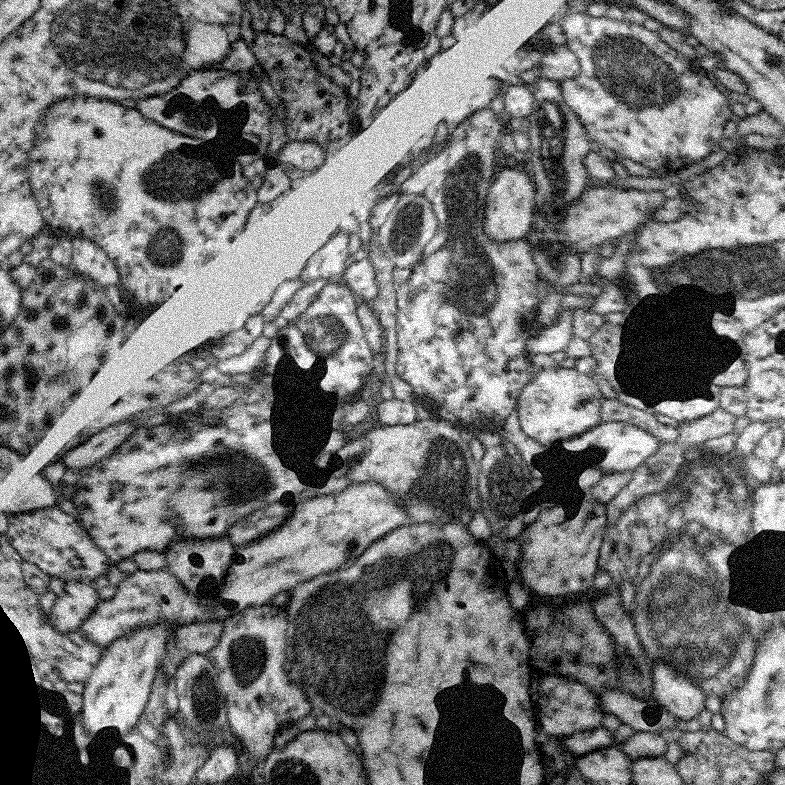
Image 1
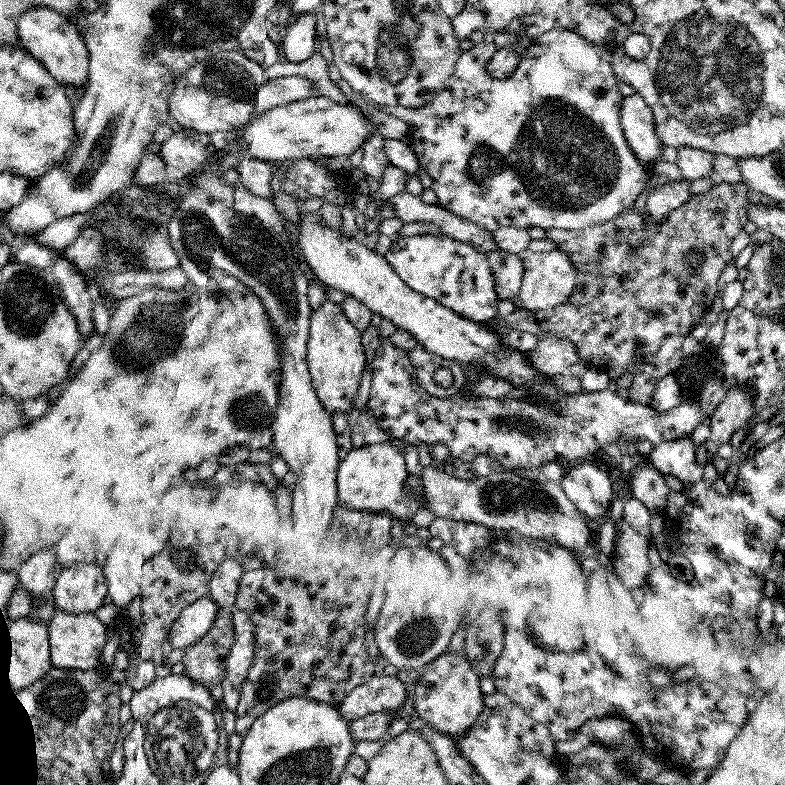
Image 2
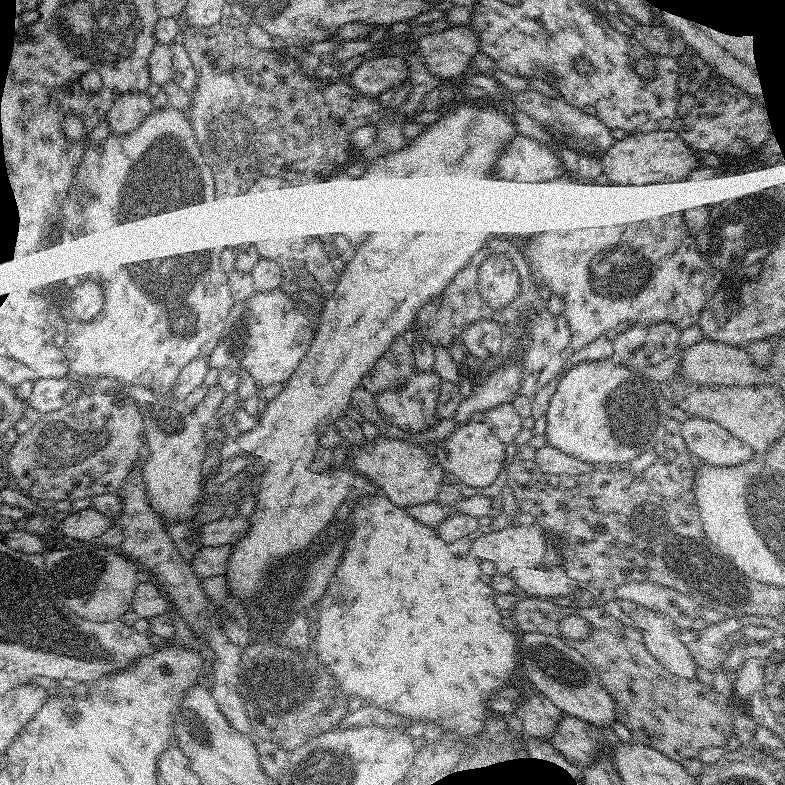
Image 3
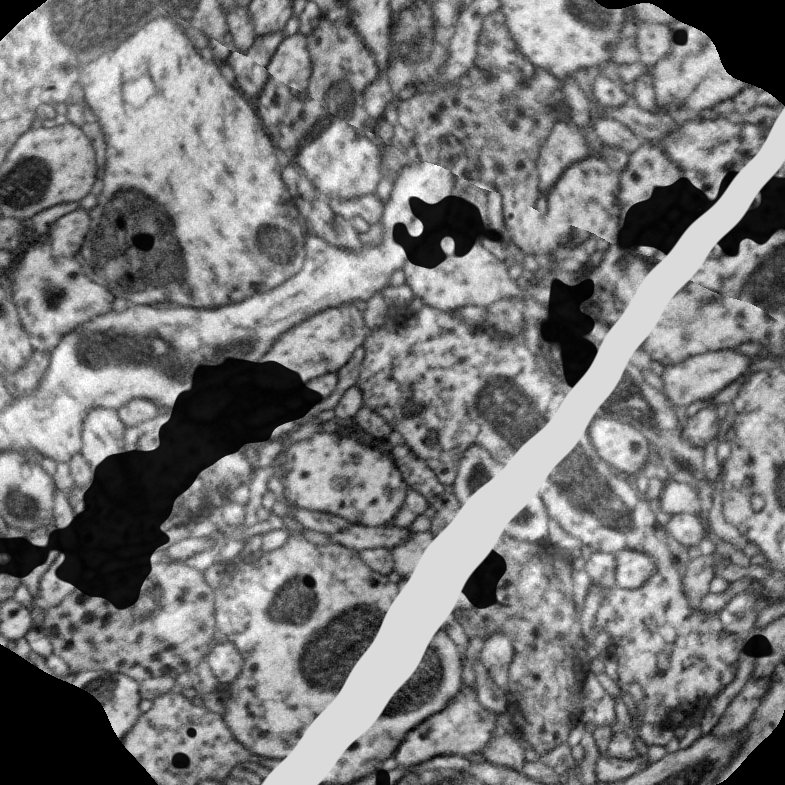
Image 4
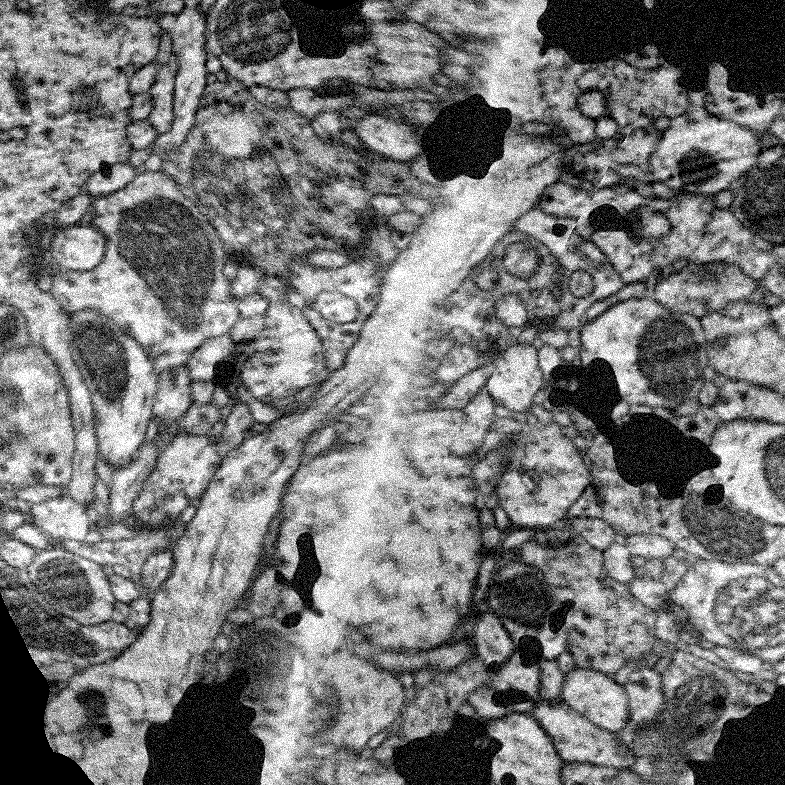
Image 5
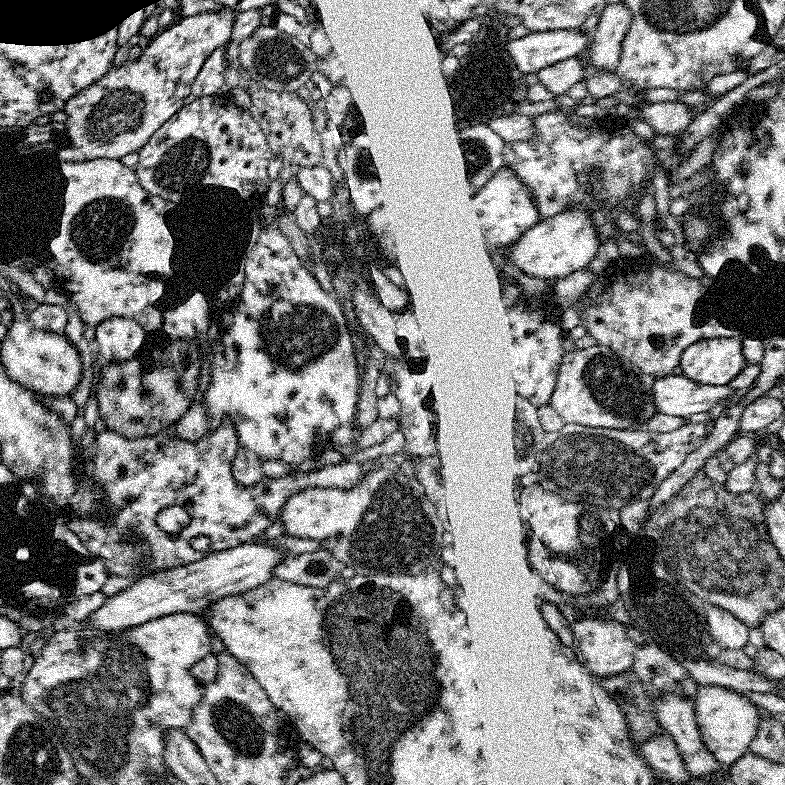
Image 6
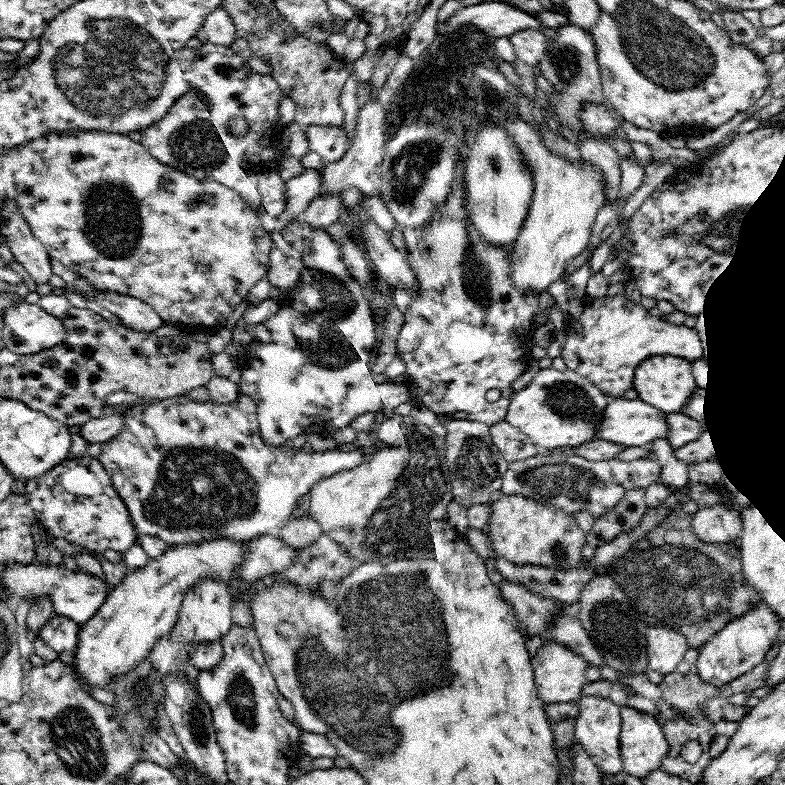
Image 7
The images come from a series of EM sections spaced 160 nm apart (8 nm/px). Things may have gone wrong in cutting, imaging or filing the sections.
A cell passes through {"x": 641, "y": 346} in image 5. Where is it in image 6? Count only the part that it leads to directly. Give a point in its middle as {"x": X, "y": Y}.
{"x": 714, "y": 362}

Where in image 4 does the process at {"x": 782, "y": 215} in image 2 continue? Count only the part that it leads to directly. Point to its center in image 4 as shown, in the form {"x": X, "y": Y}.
{"x": 608, "y": 769}

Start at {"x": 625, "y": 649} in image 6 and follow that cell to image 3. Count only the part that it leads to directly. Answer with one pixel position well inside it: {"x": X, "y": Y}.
{"x": 561, "y": 672}

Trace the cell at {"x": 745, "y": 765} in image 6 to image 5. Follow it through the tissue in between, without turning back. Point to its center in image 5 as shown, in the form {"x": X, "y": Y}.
{"x": 577, "y": 739}

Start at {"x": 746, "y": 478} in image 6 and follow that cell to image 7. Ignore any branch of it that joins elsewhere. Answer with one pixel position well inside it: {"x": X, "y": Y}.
{"x": 719, "y": 524}

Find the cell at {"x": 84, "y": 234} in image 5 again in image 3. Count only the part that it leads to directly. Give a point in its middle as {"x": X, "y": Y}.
{"x": 88, "y": 299}

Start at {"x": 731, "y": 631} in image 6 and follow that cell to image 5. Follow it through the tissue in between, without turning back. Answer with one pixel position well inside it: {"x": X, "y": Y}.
{"x": 617, "y": 559}

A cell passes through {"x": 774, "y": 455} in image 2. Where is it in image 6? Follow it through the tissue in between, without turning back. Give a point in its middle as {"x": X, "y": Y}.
{"x": 705, "y": 10}

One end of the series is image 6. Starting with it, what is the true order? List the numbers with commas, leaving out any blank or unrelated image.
6, 7, 1, 4, 2, 3, 5

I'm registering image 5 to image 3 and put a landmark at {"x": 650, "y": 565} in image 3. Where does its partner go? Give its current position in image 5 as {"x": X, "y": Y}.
{"x": 667, "y": 517}

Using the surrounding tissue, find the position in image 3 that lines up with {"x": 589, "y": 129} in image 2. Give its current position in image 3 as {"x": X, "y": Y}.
{"x": 145, "y": 159}

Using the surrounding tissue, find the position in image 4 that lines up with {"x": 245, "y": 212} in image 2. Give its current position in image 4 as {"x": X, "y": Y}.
{"x": 138, "y": 380}

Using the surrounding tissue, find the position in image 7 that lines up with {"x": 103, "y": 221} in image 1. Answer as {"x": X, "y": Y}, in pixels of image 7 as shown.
{"x": 118, "y": 263}

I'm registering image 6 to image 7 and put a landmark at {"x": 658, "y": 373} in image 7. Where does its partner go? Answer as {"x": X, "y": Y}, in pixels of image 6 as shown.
{"x": 697, "y": 354}

